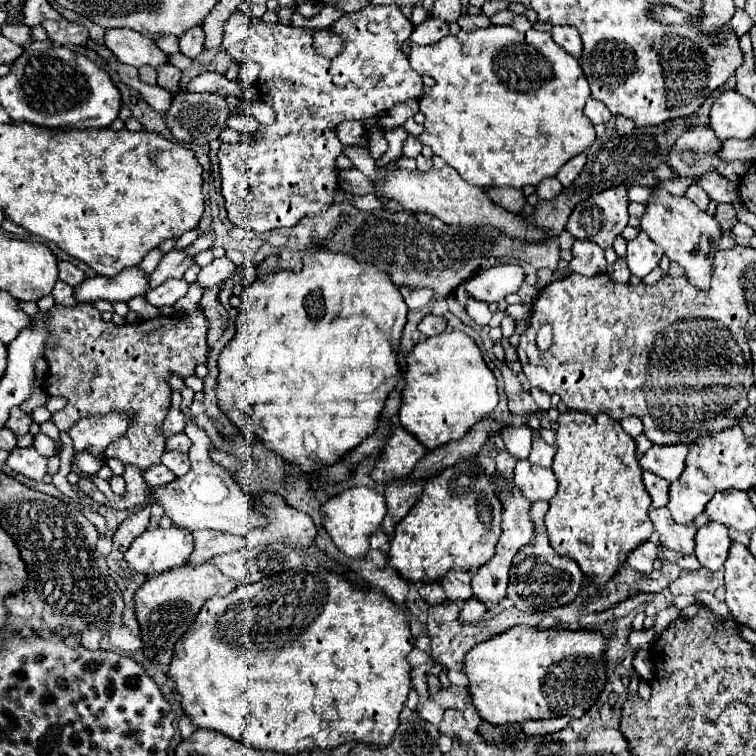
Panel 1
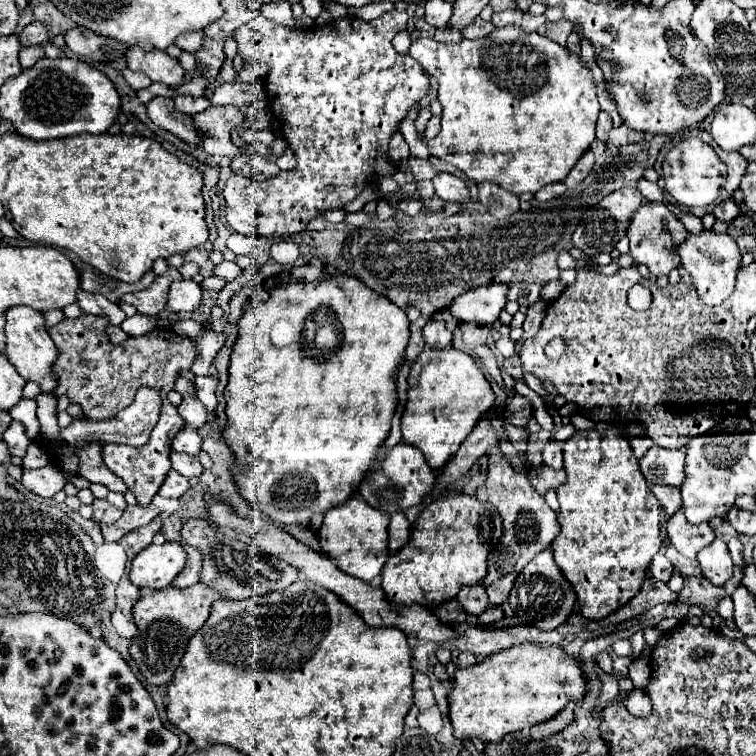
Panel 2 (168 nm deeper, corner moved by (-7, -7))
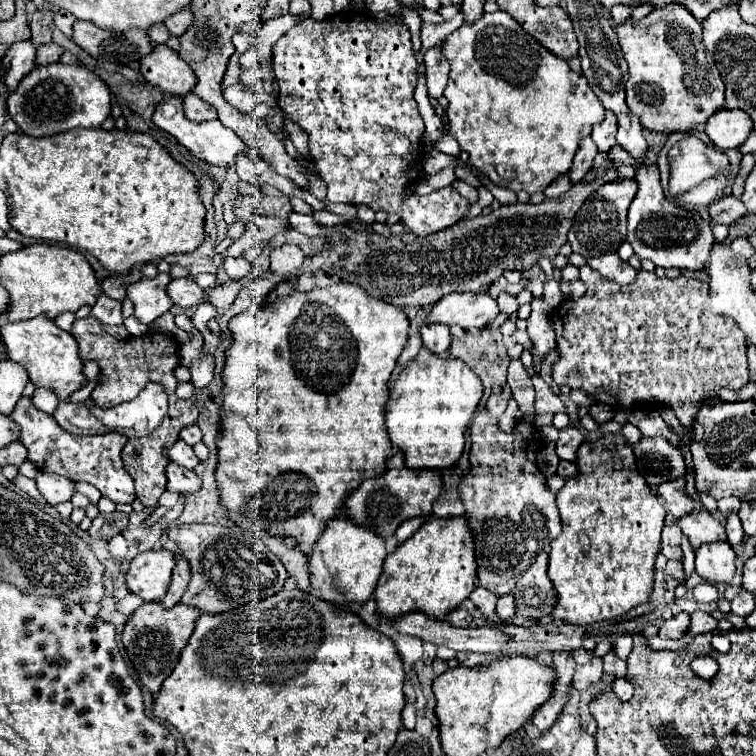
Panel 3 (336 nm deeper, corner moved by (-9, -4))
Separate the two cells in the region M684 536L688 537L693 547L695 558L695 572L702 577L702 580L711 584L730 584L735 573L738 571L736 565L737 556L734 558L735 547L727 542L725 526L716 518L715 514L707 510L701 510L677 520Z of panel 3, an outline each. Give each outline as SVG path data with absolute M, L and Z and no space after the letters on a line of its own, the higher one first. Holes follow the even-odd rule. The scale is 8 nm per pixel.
M701 510L677 520L684 536L688 537L691 547L698 549L704 543L727 541L725 526L715 514Z
M717 541L704 543L696 553L695 572L702 580L711 584L730 584L735 573L738 571L736 565L737 556L734 558L735 547L730 542Z

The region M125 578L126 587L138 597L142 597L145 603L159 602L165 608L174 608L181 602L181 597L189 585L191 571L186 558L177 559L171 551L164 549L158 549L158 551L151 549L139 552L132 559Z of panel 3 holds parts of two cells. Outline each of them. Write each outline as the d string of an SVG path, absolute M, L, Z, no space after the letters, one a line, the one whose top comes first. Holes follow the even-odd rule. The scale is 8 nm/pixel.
M164 549L139 552L128 567L126 587L145 603L161 601L169 589L177 560Z
M179 557L173 570L173 576L170 582L169 589L164 598L159 603L165 608L174 608L177 603L181 602L181 597L184 595L189 581L191 579L190 565L188 560Z

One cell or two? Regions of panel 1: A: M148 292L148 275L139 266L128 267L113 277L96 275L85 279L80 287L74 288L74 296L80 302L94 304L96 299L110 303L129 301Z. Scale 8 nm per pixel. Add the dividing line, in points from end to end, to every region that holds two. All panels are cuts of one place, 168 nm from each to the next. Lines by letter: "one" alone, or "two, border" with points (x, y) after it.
A: one

